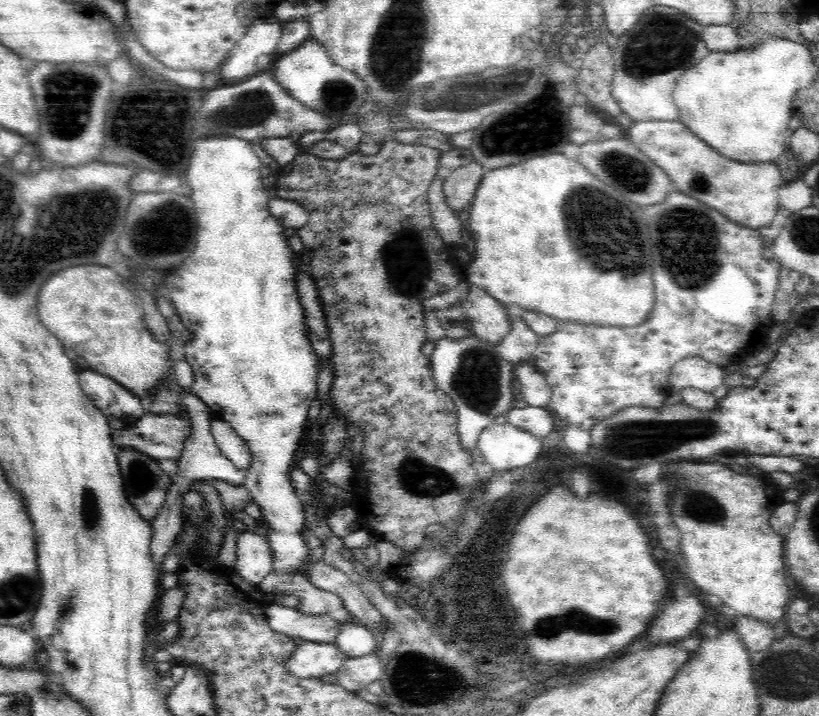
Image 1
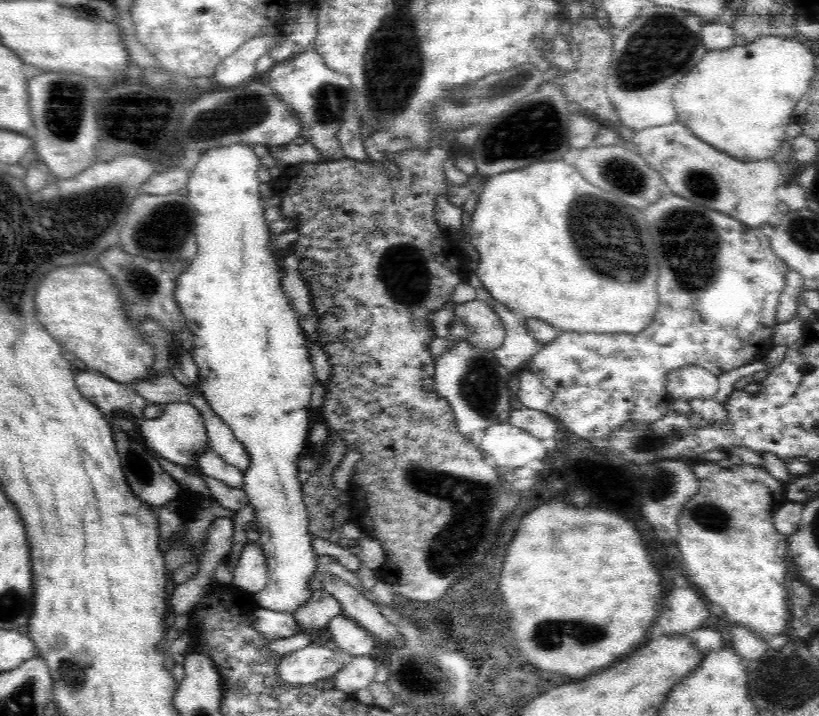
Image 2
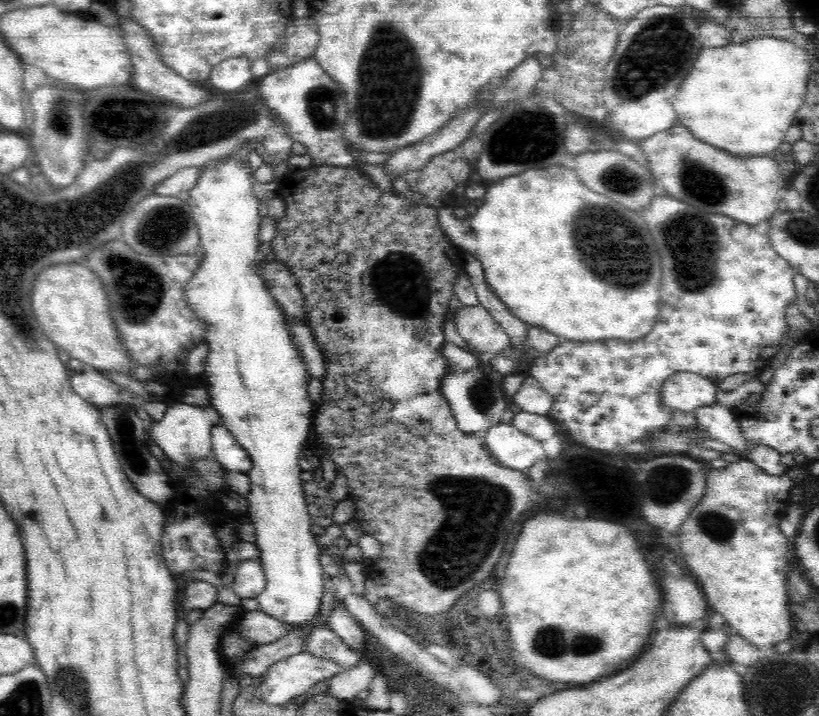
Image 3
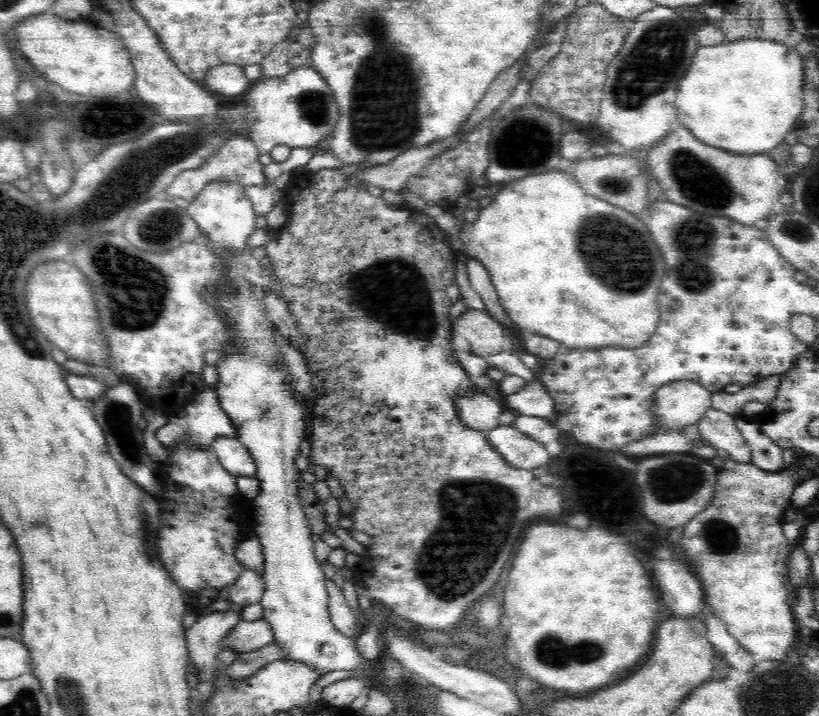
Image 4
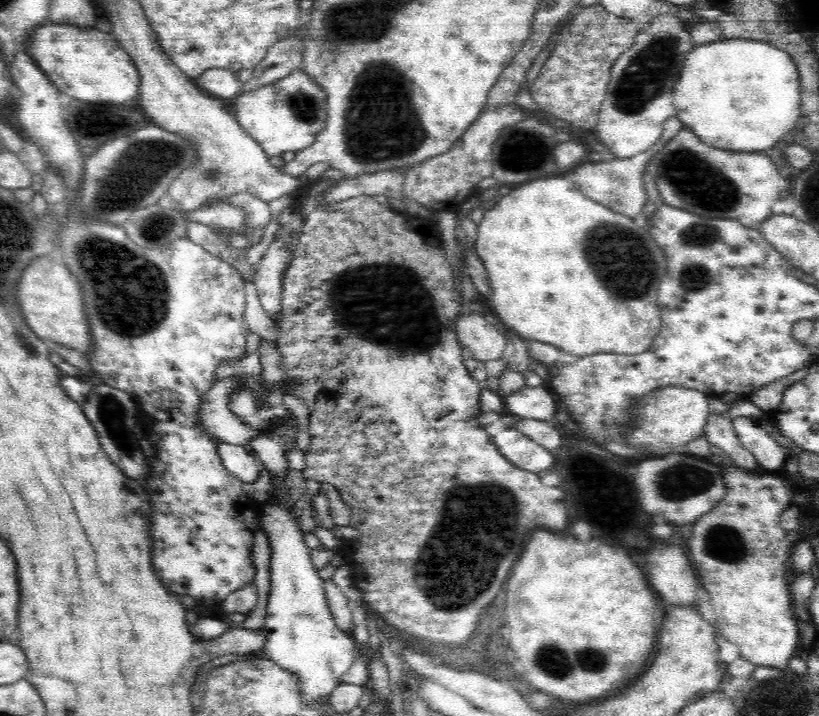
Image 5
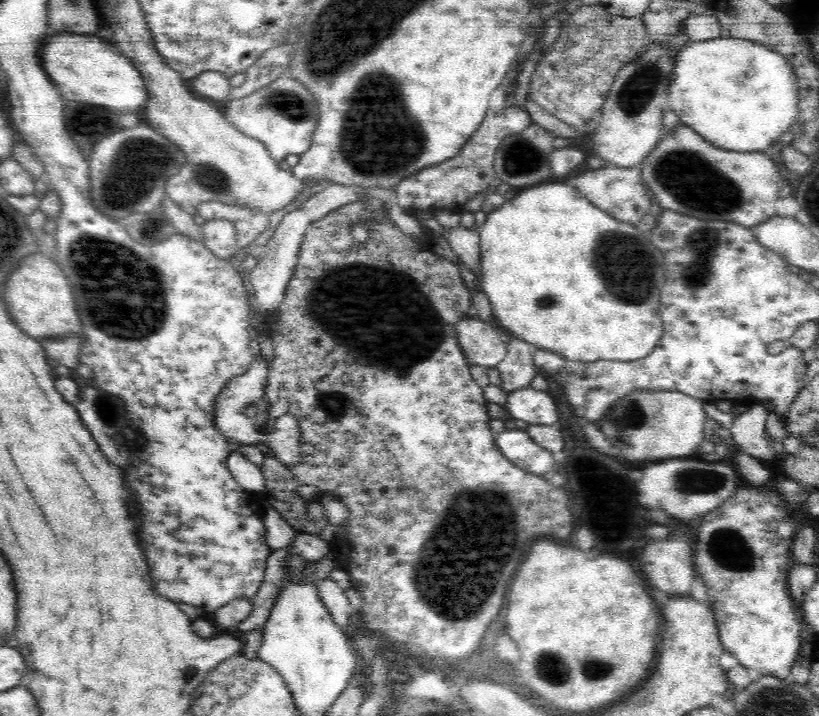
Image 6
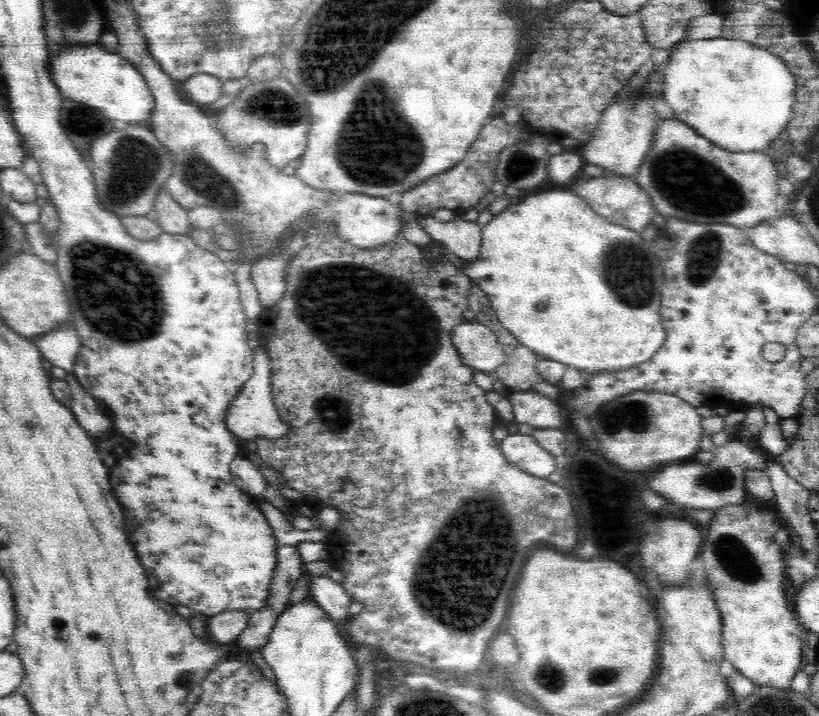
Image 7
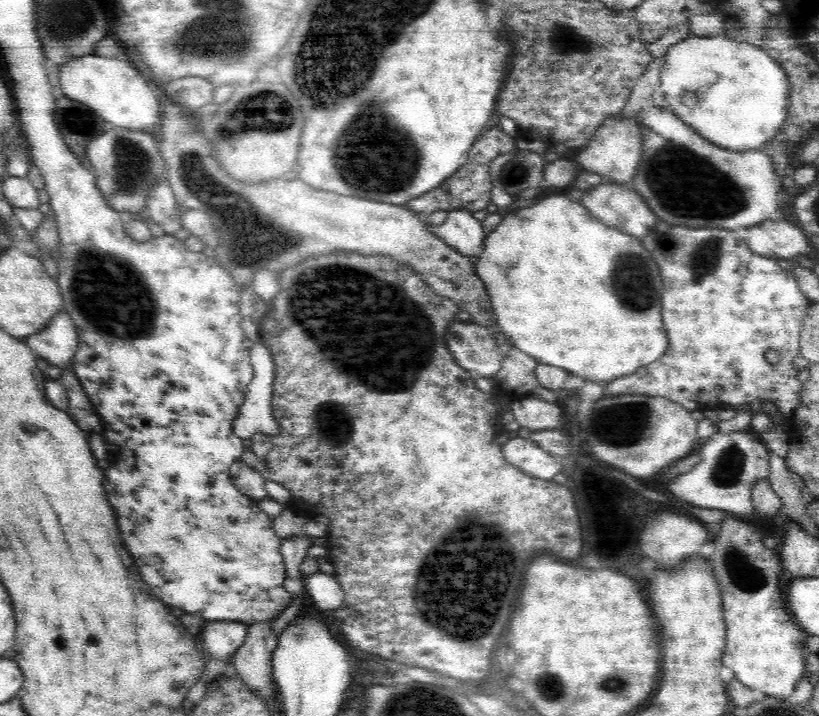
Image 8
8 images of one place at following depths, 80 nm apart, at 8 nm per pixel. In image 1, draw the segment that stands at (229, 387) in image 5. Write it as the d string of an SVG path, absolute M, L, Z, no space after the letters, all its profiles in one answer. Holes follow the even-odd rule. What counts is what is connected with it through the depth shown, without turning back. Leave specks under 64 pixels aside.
M183 408L179 413L167 413L165 415L153 415L148 413L140 418L125 420L125 428L121 431L120 436L112 436L112 442L116 450L120 447L126 449L136 449L157 461L162 458L178 461L184 450L184 440L190 434L190 415Z

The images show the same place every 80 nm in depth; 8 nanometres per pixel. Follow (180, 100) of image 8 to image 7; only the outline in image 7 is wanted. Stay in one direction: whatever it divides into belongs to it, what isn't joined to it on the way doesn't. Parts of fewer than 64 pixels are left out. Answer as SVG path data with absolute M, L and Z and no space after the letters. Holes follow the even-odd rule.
M195 74L180 84L180 94L186 94L184 97L194 104L207 106L222 96L223 83L224 81L211 74Z

